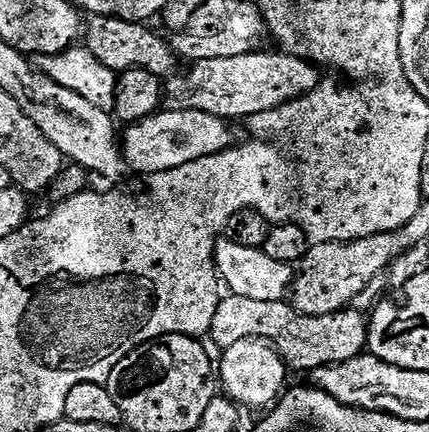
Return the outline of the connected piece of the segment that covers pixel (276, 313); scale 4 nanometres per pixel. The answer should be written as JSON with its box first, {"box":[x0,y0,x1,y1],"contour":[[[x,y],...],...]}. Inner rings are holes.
{"box":[210,295,368,373],"contour":[[[234,295],[224,296],[212,321],[210,340],[220,350],[230,348],[235,341],[252,335],[272,343],[276,354],[290,371],[311,373],[315,368],[342,364],[361,355],[368,346],[368,318],[361,313],[337,312],[327,315],[301,315],[286,302],[265,303],[250,301]],[[225,313],[229,319],[225,318]]]}

